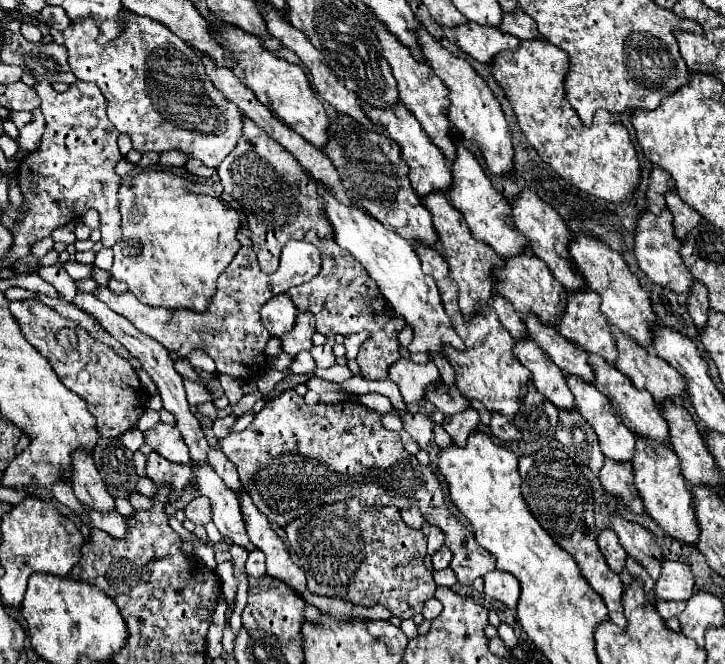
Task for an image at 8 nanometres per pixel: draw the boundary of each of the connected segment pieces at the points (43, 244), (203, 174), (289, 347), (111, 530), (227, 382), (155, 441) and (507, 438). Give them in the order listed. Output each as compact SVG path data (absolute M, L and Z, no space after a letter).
M46 237L36 242L32 248L32 253L41 260L51 249L53 249L54 242L51 237Z
M192 158L192 160L186 160L184 164L184 170L192 176L198 176L198 178L214 178L216 176L216 168L208 168L204 166L200 160Z
M300 312L296 326L282 336L282 350L288 356L296 356L300 350L310 350L312 344L312 334L314 334L314 316L308 312Z
M86 508L86 512L90 514L92 526L98 530L104 530L108 536L122 540L128 534L128 522L126 518L122 518L118 512L96 512L92 508Z
M218 374L218 378L220 378L222 388L224 388L226 396L228 396L228 402L230 402L230 404L238 404L238 400L244 396L238 380L232 380L232 378L226 376L226 374Z
M158 422L155 426L144 432L145 443L156 450L162 458L176 462L176 464L188 464L188 446L184 444L180 430L176 426Z
M492 414L490 430L502 442L520 442L522 440L522 434L514 428L514 424L510 424L510 420L500 414Z

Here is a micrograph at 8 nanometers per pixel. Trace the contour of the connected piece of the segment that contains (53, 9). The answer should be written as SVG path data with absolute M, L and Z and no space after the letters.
M44 6L40 14L42 14L44 22L46 22L50 28L56 28L56 30L60 30L60 32L62 32L64 28L68 28L68 24L70 24L66 12L64 12L62 8L58 8L58 6Z

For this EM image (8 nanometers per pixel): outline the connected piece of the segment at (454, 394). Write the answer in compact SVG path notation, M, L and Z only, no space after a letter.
M430 384L426 388L426 398L444 414L452 416L456 412L464 412L470 408L470 400L460 394L456 386L444 386L444 384Z

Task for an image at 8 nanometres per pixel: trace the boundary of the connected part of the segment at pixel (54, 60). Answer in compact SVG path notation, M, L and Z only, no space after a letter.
M2 22L2 62L16 64L26 74L48 82L66 82L72 84L76 80L66 56L66 48L56 42L28 42L22 34L12 34L8 26Z

